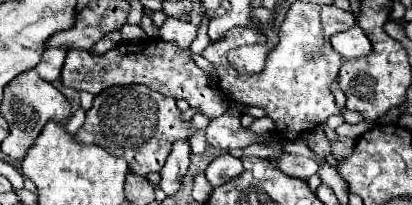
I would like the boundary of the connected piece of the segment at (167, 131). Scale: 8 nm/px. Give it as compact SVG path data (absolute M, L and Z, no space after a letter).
M125 85L109 87L95 97L83 127L75 135L75 141L83 145L99 145L111 155L125 159L129 163L129 173L147 175L159 171L167 153L171 153L171 145L179 139L187 141L191 133L193 127L189 121L181 119L175 99L163 97L145 85Z

